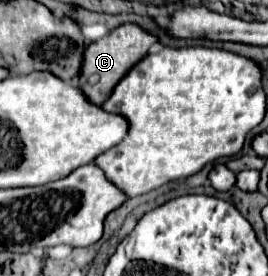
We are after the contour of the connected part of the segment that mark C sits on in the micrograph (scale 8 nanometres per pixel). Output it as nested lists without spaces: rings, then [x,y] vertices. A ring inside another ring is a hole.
[[[128,23],[128,25],[116,27],[114,31],[110,31],[110,35],[102,37],[86,47],[84,59],[82,59],[82,69],[76,79],[78,89],[88,97],[90,103],[102,105],[110,97],[112,89],[122,79],[122,75],[126,75],[126,71],[130,71],[130,67],[134,67],[134,63],[138,63],[148,53],[148,47],[154,43],[156,43],[156,37],[146,33],[138,25]]]

